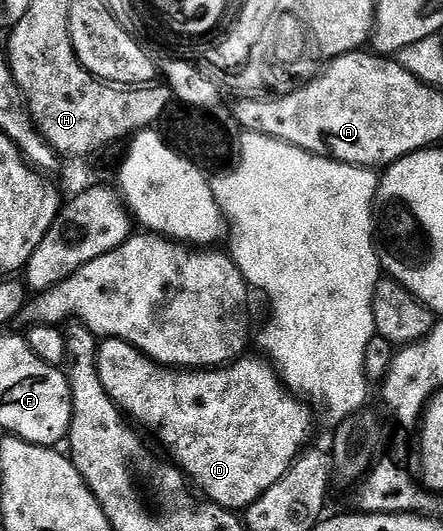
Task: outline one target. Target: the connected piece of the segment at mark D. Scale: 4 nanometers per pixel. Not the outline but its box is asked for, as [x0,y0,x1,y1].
[97,339,313,513]

